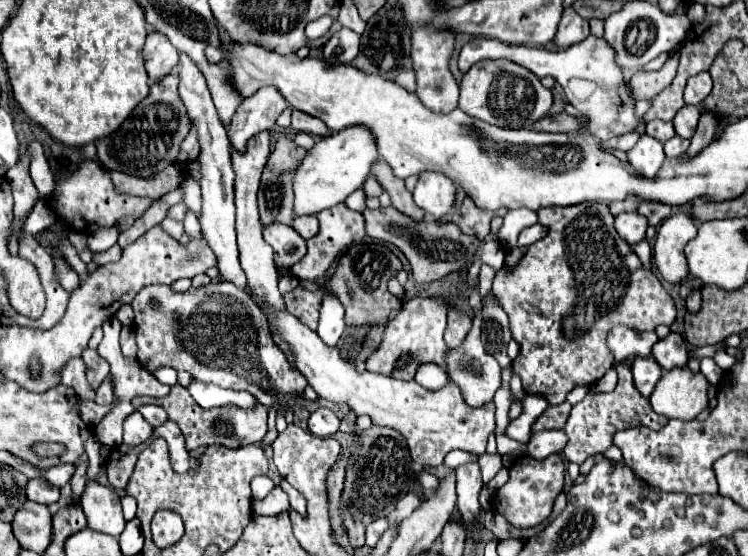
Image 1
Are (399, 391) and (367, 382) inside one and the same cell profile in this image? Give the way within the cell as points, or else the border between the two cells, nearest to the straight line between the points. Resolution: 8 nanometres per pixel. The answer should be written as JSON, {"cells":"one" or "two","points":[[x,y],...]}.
{"cells":"one","points":[[385,392]]}

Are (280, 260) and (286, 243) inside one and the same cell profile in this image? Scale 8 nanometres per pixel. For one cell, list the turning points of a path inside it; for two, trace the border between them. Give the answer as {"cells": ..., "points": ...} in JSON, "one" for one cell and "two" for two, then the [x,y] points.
{"cells":"one","points":[[281,251]]}

